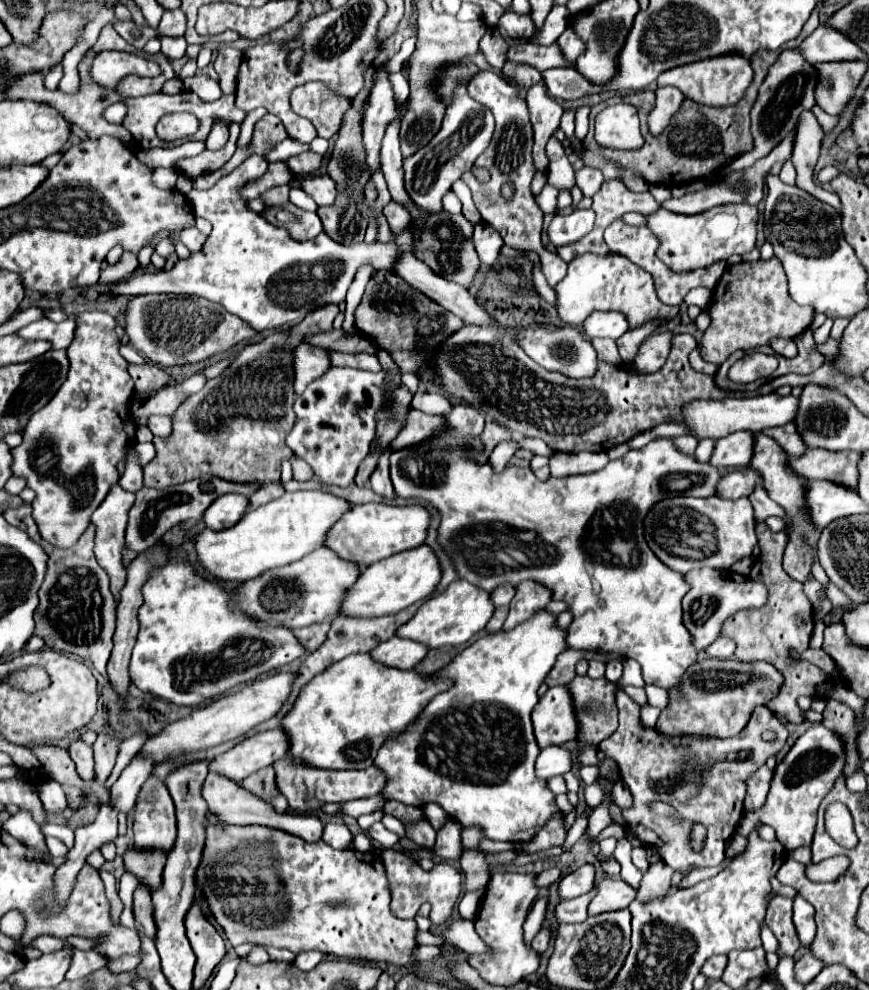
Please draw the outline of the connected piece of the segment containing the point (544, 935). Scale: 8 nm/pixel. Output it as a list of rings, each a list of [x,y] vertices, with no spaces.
[[[540,930],[540,934],[532,940],[532,950],[536,950],[538,954],[546,952],[546,948],[548,948],[548,940],[550,940],[550,932],[548,932],[548,930]]]

